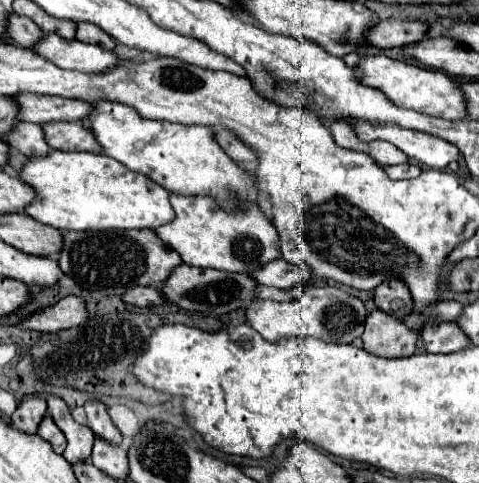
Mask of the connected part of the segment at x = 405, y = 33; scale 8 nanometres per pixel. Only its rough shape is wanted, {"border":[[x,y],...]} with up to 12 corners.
{"border":[[383,19],[365,31],[375,47],[403,47],[425,37],[421,21]]}

